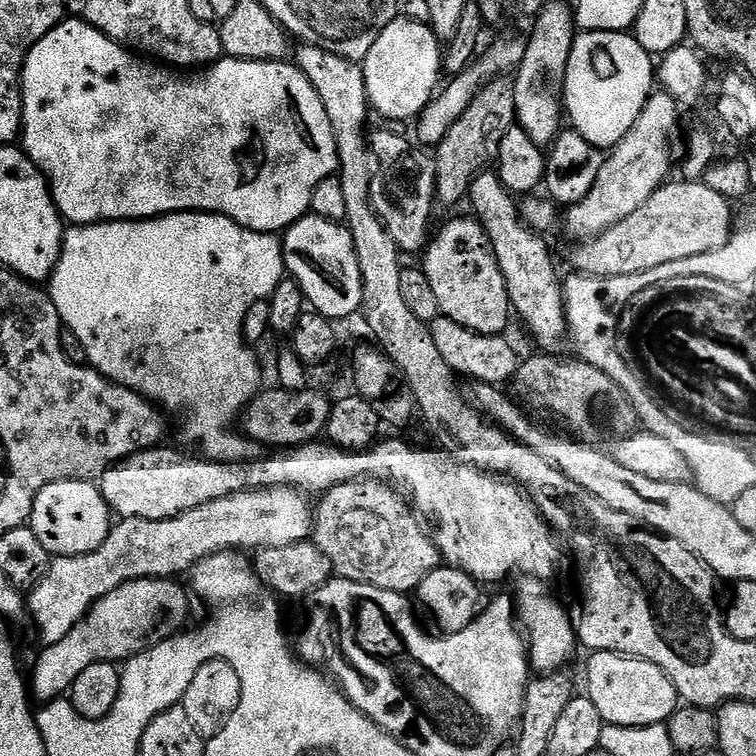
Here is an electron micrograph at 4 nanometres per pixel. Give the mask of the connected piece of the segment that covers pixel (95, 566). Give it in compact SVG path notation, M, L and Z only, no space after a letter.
M263 488L261 490L249 490L247 492L235 492L233 496L220 498L218 500L211 500L206 506L198 506L194 510L190 510L181 516L174 518L166 518L165 520L147 520L146 518L120 518L113 523L112 529L108 532L106 542L102 542L102 546L98 546L98 550L94 550L90 554L82 554L81 556L58 556L53 559L52 565L48 567L46 578L38 584L38 586L27 593L26 608L30 613L30 620L36 623L36 628L40 631L41 645L47 646L49 644L57 644L62 642L62 638L66 638L66 634L70 634L70 630L74 630L74 626L80 619L85 616L92 607L94 607L100 600L106 598L108 594L118 590L128 582L135 580L163 580L165 578L179 577L179 572L184 574L191 573L198 562L202 562L207 556L213 556L219 552L230 552L233 550L248 550L244 548L252 548L251 550L259 550L262 548L269 548L270 546L290 546L297 544L303 540L308 540L314 532L314 508L310 503L308 505L309 497L301 492L298 488Z

